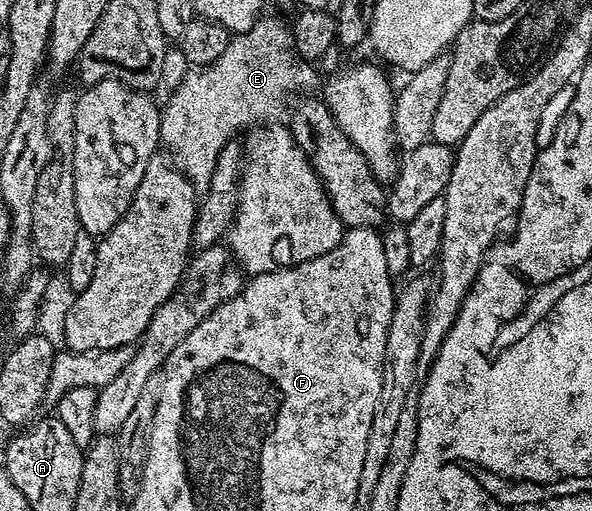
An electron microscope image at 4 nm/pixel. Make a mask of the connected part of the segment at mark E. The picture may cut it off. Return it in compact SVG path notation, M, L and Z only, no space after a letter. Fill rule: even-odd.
M267 16L261 17L256 21L256 24L250 28L248 31L237 33L233 35L226 46L226 50L222 52L221 57L217 58L213 63L208 65L201 65L192 69L189 69L189 72L185 76L182 84L178 86L177 90L174 91L169 100L163 105L161 109L160 116L160 139L163 147L168 148L172 154L170 155L171 163L173 167L179 169L185 177L195 186L198 192L207 191L210 184L210 179L213 178L214 167L217 166L218 156L220 156L222 150L225 146L233 141L236 138L238 130L250 126L264 126L270 125L274 126L280 123L283 123L290 112L290 104L288 108L288 102L290 96L294 92L302 90L300 93L308 94L314 91L317 91L316 88L320 84L317 72L313 69L313 65L310 65L307 61L301 59L296 50L296 43L293 41L293 36L291 32L291 27L283 20L281 17L273 16L274 18L267 18Z

